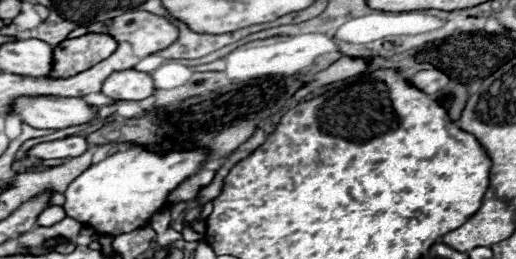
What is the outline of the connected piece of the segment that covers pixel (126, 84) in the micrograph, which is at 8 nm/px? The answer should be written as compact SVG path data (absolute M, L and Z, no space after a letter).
M138 70L114 72L102 86L102 92L112 100L144 100L152 96L154 90L152 76Z

